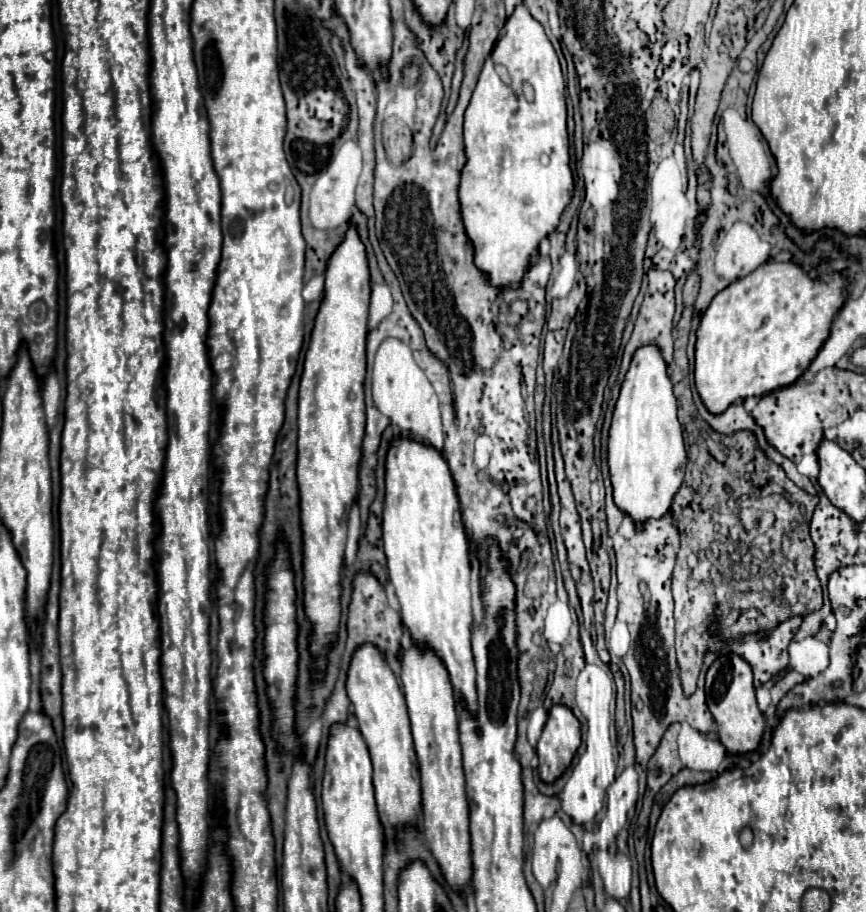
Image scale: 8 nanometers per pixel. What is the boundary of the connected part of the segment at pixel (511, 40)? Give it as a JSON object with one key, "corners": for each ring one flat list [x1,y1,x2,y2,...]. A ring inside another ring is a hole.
{"corners":[[518,4,514,14,506,20,492,54,484,62,470,106,464,114,464,146,466,166,460,180,460,204,466,234,476,250,474,262,490,278,492,286,518,288,540,240,558,226,560,214,568,206,574,188,568,166,570,154,560,62,542,24,524,4],[524,84,534,88,534,102,526,102]]}

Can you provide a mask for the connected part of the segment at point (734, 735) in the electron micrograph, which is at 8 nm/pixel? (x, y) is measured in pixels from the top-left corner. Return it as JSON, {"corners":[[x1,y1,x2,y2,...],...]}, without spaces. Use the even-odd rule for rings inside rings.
{"corners":[[734,652,720,654,706,672,708,708,710,708,716,724,718,724,718,736,722,732,724,748,732,754,744,754,744,752,756,750,760,744,764,726,766,726,764,714,760,712,760,708,756,704,752,680,754,680,754,674,752,674,750,664]]}

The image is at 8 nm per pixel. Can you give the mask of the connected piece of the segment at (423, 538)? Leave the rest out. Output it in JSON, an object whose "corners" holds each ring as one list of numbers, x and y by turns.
{"corners":[[404,436,392,440,386,454,382,532,388,576,412,640,438,652,448,668,456,696,462,696,468,710,476,712,476,670,470,648,472,596,468,540,452,472,434,446]]}

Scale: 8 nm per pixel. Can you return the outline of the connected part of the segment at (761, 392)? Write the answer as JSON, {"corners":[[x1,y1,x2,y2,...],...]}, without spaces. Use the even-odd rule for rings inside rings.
{"corners":[[772,260,718,292,702,314,696,330,694,382,706,410,710,414,722,414,722,410,736,400,766,396,776,388,794,384,830,334,830,324,844,302,842,286,844,278,838,272,830,272,826,266,820,266,818,278,810,280,800,266]]}

